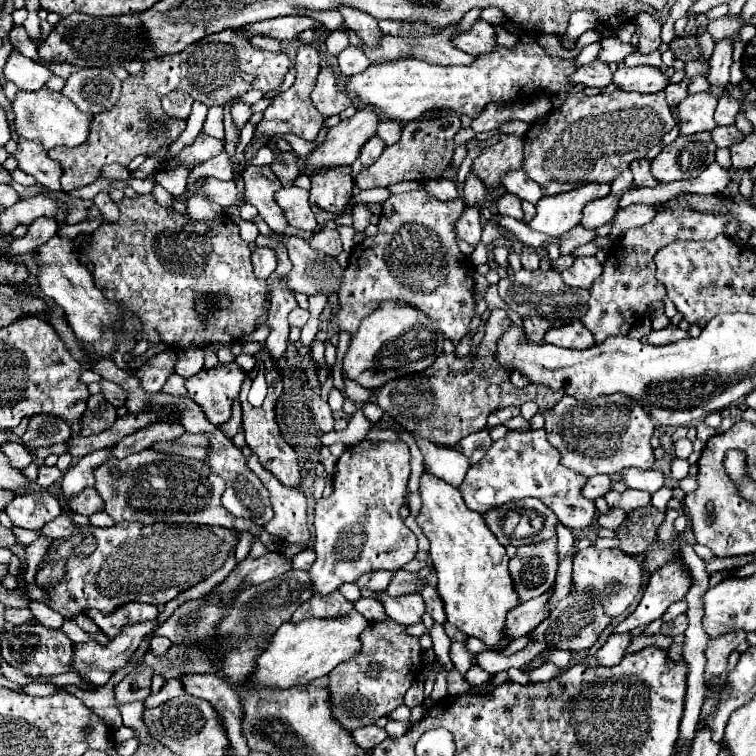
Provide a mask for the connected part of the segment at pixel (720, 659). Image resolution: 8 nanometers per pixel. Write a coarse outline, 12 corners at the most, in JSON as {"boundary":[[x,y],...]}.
{"boundary":[[744,630],[708,644],[706,676],[726,672],[728,654],[744,642]]}

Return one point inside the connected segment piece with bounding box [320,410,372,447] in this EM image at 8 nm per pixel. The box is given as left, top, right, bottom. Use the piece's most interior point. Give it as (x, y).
(358, 426)

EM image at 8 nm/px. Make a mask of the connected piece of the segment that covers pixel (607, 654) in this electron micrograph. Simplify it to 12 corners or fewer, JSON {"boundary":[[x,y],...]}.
{"boundary":[[612,634],[596,652],[598,666],[616,666],[630,634]]}

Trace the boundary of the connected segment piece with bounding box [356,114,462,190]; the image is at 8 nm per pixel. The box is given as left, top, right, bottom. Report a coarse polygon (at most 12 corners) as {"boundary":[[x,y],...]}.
{"boundary":[[458,114],[412,120],[356,176],[366,188],[442,176]]}

